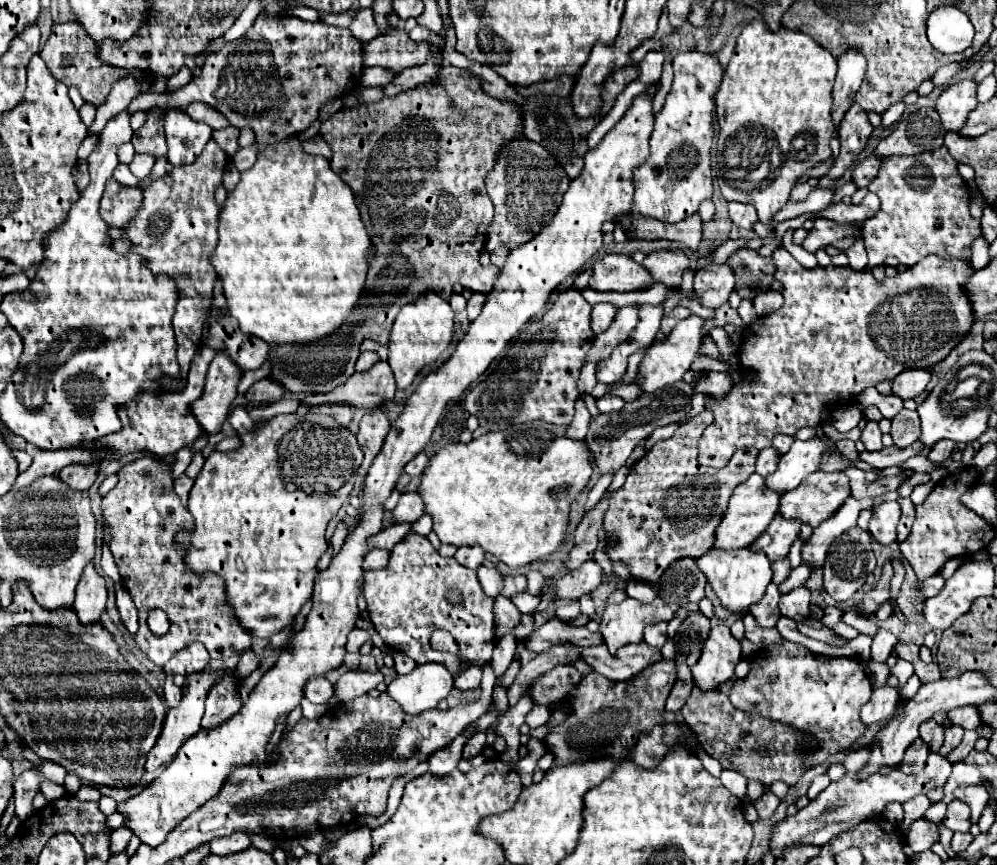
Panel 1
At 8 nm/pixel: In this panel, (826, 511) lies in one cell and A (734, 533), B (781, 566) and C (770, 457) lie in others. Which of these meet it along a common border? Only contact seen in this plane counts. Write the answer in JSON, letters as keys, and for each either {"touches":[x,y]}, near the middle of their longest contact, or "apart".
{"A":{"touches":[778,503]},"B":"apart","C":"apart"}

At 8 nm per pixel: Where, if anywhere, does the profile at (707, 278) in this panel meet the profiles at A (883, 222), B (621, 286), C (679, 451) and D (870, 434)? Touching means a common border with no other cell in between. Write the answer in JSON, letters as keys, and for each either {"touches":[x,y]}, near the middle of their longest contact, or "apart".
{"A":"apart","B":"apart","C":"apart","D":"apart"}

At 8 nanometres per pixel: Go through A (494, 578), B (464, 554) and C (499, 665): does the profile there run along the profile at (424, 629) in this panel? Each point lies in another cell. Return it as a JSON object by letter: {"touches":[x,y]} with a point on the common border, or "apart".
{"A":{"touches":[482,586]},"B":{"touches":[463,565]},"C":{"touches":[492,652]}}

